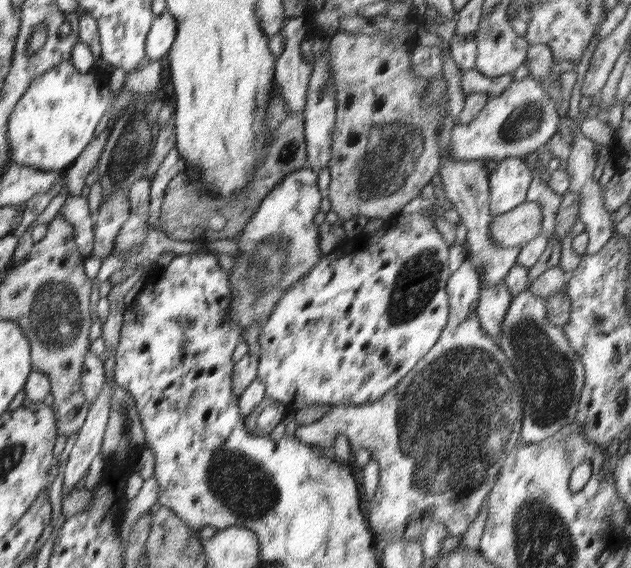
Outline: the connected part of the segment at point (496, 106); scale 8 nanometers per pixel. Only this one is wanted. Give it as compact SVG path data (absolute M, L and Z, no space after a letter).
M528 74L522 80L511 83L505 88L503 94L491 98L469 124L456 124L453 127L451 140L448 144L450 158L452 160L486 160L491 158L496 161L507 157L525 158L529 153L550 140L557 132L558 122L560 121L557 108L558 103L547 95L547 91L542 87L542 84Z

